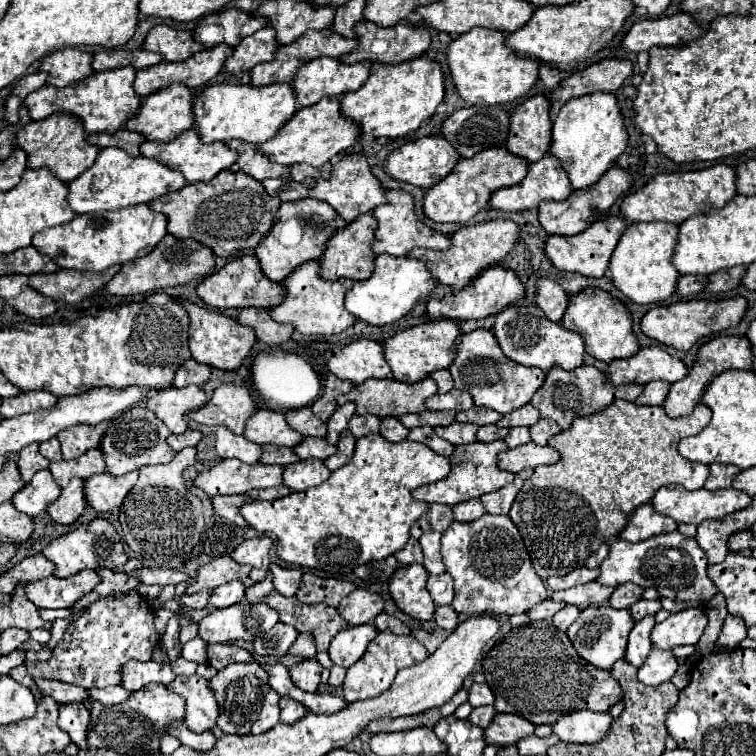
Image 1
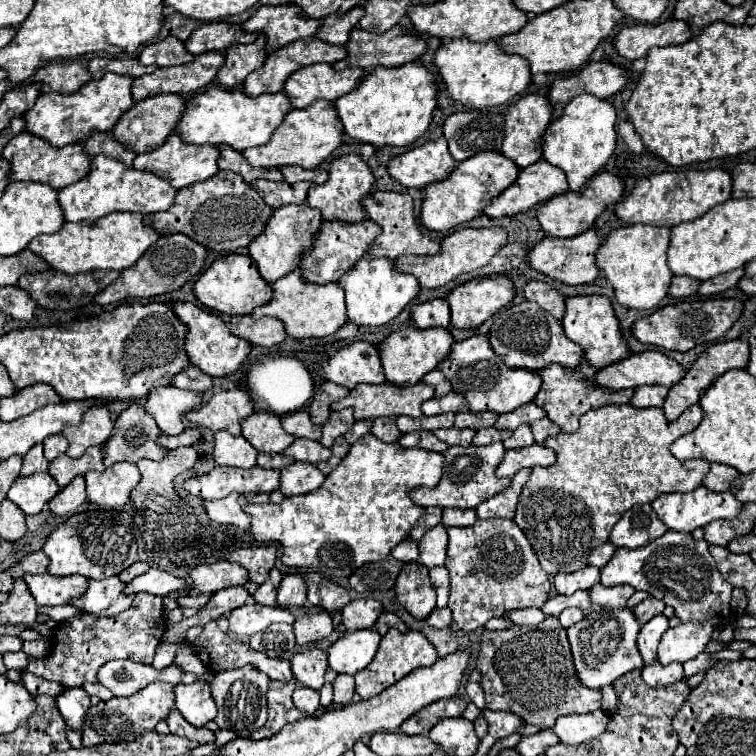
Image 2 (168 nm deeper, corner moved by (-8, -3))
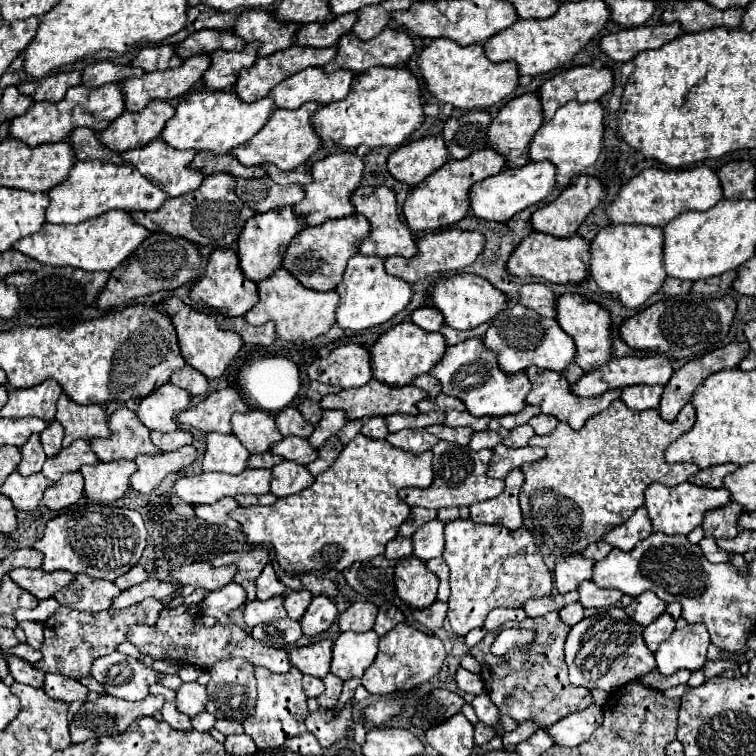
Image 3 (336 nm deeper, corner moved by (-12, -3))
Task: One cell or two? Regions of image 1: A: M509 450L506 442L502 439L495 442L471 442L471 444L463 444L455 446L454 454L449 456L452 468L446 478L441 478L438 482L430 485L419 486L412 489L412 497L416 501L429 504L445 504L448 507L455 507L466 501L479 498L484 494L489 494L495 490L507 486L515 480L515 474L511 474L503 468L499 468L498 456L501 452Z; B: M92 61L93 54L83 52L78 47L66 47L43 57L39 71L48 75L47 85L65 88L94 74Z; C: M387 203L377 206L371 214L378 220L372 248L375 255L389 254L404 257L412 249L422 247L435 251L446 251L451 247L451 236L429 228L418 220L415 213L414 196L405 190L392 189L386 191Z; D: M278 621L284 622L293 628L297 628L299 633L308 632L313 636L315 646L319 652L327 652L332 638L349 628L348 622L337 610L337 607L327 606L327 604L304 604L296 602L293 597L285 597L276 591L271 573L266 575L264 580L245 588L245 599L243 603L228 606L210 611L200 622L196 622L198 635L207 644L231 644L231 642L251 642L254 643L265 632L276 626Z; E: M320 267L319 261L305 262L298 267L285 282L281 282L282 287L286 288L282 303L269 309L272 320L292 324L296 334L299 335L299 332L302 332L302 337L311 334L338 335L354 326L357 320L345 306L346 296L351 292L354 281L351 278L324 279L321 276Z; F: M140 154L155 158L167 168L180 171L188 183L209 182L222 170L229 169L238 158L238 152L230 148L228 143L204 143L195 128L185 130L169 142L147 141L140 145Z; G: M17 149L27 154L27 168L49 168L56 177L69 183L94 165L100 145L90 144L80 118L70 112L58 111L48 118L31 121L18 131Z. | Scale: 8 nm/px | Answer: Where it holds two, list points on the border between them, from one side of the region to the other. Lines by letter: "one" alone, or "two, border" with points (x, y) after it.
A: one
B: one
C: one
D: two, border (244, 599), (267, 604), (281, 620)
E: one
F: one
G: one

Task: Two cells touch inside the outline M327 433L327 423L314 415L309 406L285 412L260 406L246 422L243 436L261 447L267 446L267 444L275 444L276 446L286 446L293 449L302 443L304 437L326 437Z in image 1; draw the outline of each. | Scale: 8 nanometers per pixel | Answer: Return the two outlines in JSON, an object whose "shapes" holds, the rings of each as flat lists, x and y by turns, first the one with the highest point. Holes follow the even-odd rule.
{"shapes":[[[261,406,246,422,243,436,261,447,275,444,292,449,301,444,305,437,288,425,283,411]],[[309,406,285,411,284,413,288,425,305,437,326,437,328,433,327,423,324,423,318,416,314,415]]]}

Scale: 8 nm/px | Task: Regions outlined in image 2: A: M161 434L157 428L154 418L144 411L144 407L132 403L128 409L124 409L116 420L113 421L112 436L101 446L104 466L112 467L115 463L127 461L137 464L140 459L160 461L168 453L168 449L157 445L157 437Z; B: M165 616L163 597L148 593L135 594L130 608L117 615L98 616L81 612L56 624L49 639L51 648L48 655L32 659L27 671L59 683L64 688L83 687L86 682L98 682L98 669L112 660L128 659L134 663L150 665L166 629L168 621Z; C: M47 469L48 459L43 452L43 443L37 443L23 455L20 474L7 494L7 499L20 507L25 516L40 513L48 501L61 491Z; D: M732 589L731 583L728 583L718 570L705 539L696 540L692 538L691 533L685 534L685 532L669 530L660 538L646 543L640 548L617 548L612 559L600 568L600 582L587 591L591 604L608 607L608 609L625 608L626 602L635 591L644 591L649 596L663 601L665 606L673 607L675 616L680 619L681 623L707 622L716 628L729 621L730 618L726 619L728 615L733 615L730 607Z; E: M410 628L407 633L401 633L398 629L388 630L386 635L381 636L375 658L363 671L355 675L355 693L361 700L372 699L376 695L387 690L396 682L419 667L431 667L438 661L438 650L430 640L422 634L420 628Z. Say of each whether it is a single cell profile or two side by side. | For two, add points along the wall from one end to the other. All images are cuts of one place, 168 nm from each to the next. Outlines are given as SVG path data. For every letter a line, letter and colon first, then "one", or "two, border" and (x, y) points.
A: one
B: one
C: two, border (46, 472), (36, 471), (26, 476), (19, 476)
D: two, border (600, 582), (603, 586), (627, 584), (635, 590)
E: one

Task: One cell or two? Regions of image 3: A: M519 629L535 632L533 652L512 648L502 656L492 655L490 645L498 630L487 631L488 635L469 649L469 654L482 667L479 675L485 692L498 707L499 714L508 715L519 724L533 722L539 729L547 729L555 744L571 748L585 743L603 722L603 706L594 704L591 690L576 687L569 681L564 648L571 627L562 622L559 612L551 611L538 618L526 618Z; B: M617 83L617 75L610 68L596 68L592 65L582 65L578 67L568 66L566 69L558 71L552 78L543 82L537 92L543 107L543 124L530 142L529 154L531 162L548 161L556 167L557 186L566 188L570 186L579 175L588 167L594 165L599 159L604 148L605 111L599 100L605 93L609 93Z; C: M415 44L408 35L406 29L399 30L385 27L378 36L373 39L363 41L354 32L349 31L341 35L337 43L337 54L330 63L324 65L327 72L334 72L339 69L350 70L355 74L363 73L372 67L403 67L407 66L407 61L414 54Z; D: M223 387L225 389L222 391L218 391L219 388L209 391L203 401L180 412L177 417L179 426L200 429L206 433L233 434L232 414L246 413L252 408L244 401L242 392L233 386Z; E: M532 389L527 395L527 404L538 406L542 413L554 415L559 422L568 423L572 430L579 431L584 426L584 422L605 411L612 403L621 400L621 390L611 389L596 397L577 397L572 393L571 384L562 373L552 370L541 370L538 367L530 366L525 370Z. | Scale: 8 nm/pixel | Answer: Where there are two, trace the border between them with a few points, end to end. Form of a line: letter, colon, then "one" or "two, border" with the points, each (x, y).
A: two, border (593, 704), (590, 704), (583, 710), (567, 714), (558, 722), (554, 722), (546, 728)
B: two, border (598, 101), (570, 100), (544, 121)
C: one
D: one
E: one

